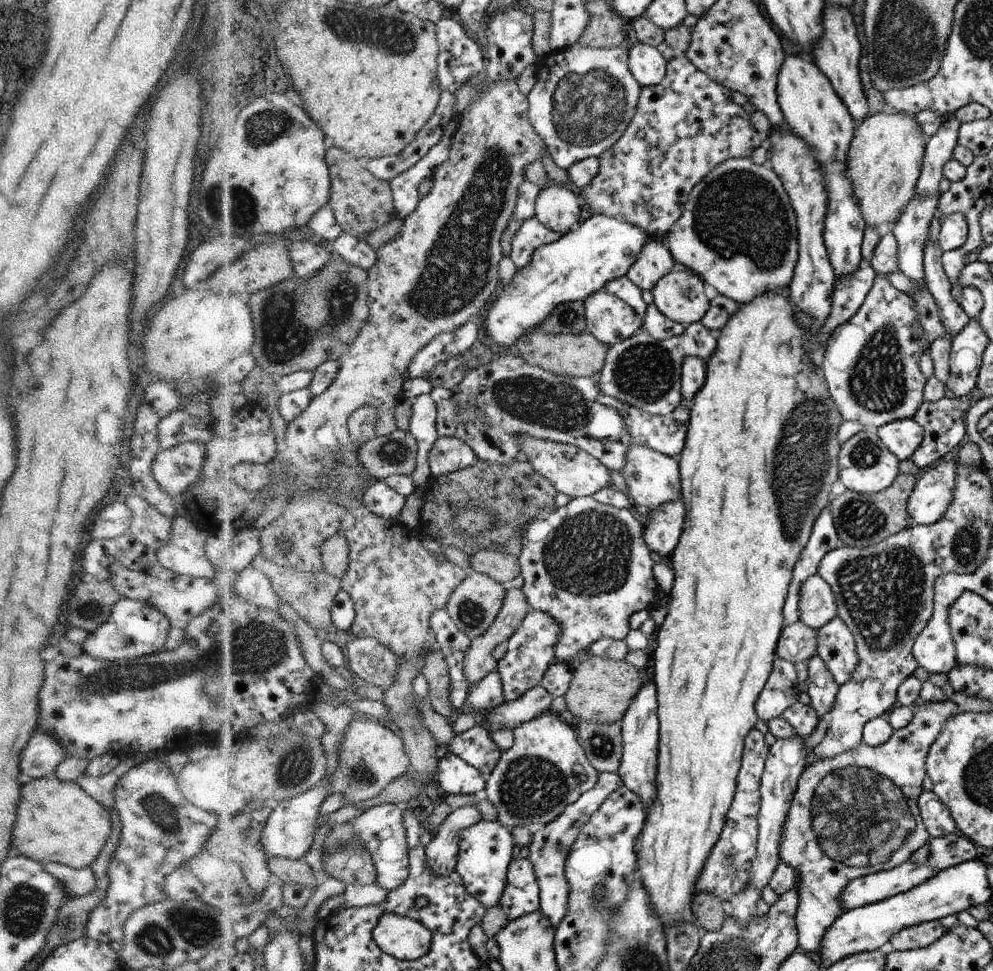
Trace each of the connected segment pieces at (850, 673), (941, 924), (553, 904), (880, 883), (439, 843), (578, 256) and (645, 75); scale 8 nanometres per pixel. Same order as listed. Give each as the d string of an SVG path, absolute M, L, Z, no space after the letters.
M840 618L817 631L819 632L817 654L840 688L853 678L860 665L853 632Z
M956 915L941 920L927 921L898 932L888 944L896 951L906 951L928 947L938 941L945 933L960 924Z
M604 772L600 781L594 789L588 790L577 802L570 804L561 815L549 825L545 825L542 830L533 834L532 843L529 845L530 855L527 857L536 870L537 882L540 884L540 910L550 918L554 927L565 919L568 914L568 901L571 888L568 878L566 878L566 862L572 847L582 828L592 820L592 817L605 801L612 796L615 791L623 785L621 776L617 773Z
M911 861L896 865L891 870L865 875L851 881L841 902L846 911L885 901L930 881L937 874L927 863Z
M475 803L457 809L443 822L427 846L430 865L440 875L454 875L461 858L466 830L481 822L482 814Z
M592 214L557 242L539 248L530 265L517 272L511 286L504 289L498 298L492 298L492 308L486 311L486 319L482 321L486 324L486 335L482 335L482 338L498 351L515 346L522 336L540 325L557 305L583 301L602 290L611 281L624 277L650 240L653 239L650 238L649 232L638 227L637 223L630 223L619 215Z
M638 43L629 50L629 70L641 87L657 86L668 73L668 62L656 47Z

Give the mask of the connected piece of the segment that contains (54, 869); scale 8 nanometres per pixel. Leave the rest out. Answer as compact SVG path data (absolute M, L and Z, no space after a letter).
M44 863L43 868L63 885L68 897L84 897L96 889L91 866L74 869L61 863Z

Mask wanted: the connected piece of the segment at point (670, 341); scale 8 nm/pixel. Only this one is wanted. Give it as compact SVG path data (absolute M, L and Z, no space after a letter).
M701 322L688 325L685 332L678 337L657 340L648 332L643 330L626 341L610 346L608 356L605 358L605 367L598 375L600 379L600 392L613 397L626 405L637 407L653 416L670 416L682 402L683 395L680 394L680 364L687 357L694 357L708 361L717 348L717 333L707 330Z

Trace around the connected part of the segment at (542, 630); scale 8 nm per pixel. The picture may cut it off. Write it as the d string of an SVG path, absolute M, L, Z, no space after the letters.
M530 609L520 627L507 641L508 653L497 662L496 672L501 676L501 682L504 686L505 702L517 700L528 690L540 685L550 664L556 662L554 648L559 633L558 624L548 614Z

